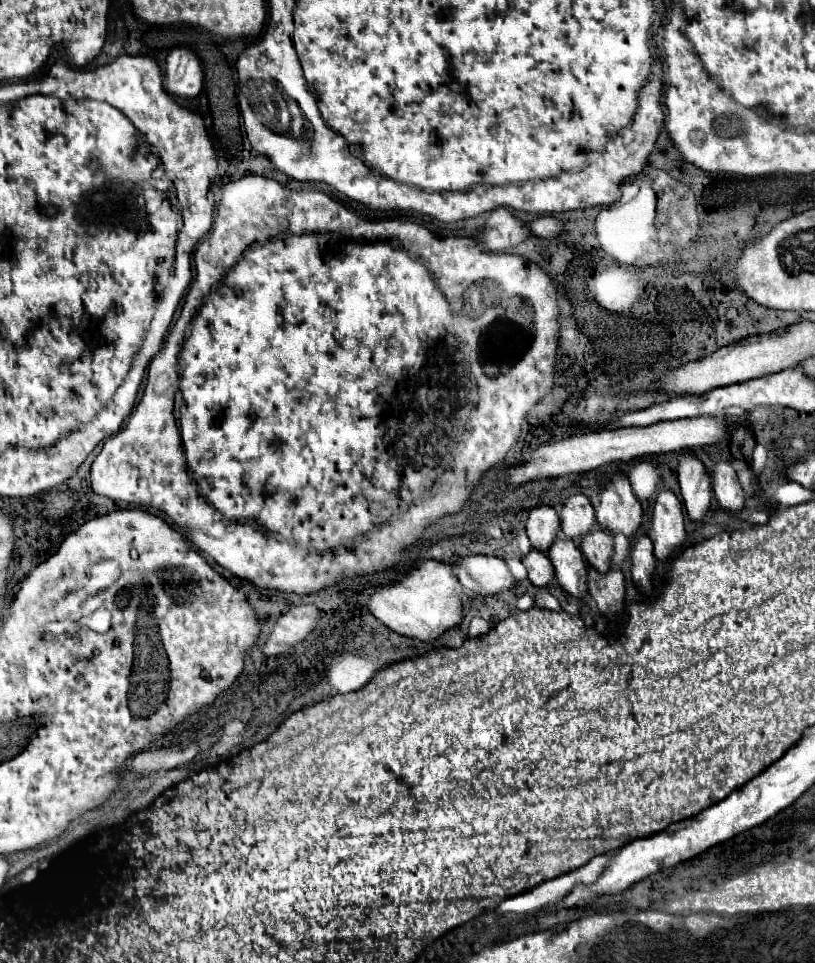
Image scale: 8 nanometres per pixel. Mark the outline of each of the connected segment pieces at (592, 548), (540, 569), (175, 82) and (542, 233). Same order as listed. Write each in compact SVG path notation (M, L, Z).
M596 526L590 534L582 536L580 550L586 556L588 564L596 566L596 570L600 570L600 574L604 574L604 570L608 570L608 566L612 566L614 542L612 542L612 534L608 530L602 530L600 526Z
M532 550L528 556L522 558L522 562L528 568L528 580L534 586L544 588L544 586L550 586L554 582L554 566L550 564L546 554Z
M174 48L166 58L164 86L172 96L194 98L202 90L202 66L188 48Z
M540 216L538 220L530 222L528 228L530 228L530 232L534 236L540 236L540 238L556 238L556 234L560 234L560 230L562 230L562 220L554 218L554 216Z

